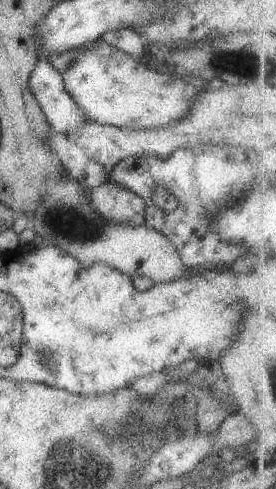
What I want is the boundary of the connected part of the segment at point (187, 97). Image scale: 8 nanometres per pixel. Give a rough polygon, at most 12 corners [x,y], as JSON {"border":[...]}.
{"border":[[100,38],[62,76],[91,120],[153,130],[197,90]]}

